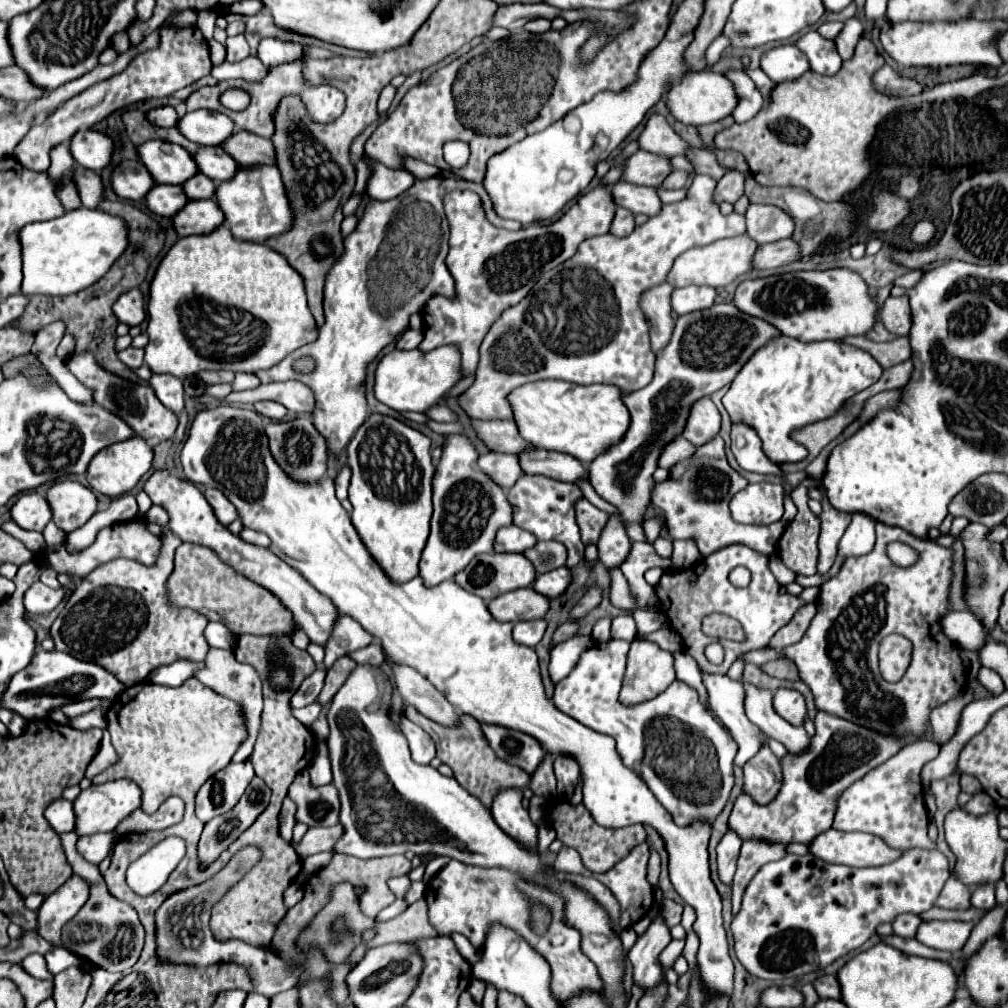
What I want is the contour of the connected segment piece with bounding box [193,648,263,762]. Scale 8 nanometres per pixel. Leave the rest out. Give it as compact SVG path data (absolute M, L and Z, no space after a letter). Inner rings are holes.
M209 648L207 652L207 660L203 660L203 668L197 670L193 674L199 682L203 682L207 688L215 690L217 694L221 696L227 696L235 702L239 702L245 712L247 712L247 740L239 746L239 750L235 752L233 756L233 762L243 762L251 756L253 752L253 746L255 746L255 740L257 740L257 734L259 734L259 728L261 728L261 710L263 710L263 698L261 698L261 680L259 680L259 674L255 672L253 666L249 664L241 664L235 660L233 652L231 650L219 650L219 648Z

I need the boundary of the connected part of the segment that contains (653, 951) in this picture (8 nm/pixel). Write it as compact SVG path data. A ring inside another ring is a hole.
M657 916L649 930L639 936L635 946L629 950L629 960L633 964L633 982L643 988L643 992L649 992L657 988L663 978L663 968L659 962L661 950L671 942L669 928L663 924L661 916Z

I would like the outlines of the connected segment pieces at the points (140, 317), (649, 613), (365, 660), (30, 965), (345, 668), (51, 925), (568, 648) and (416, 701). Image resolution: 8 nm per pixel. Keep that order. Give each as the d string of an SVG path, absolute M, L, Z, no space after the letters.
M135 288L121 294L113 304L113 316L127 326L141 324L145 320L145 302L141 292Z
M635 610L633 618L637 622L639 634L651 634L653 630L659 630L659 628L667 626L663 616L657 610Z
M373 642L373 644L369 644L367 648L363 648L363 650L355 652L355 654L361 656L361 658L355 658L357 664L373 664L373 666L381 666L383 660L385 660L385 654L383 654L379 642Z
M31 954L27 956L21 966L31 974L31 976L37 976L37 978L43 978L43 980L51 980L53 976L47 974L47 966L45 966L45 958L41 954Z
M341 656L339 660L335 660L335 664L329 668L327 678L325 678L325 686L317 698L317 702L321 706L327 706L331 702L331 696L335 696L335 692L343 686L343 680L349 676L349 672L355 668L355 662L347 656Z
M71 876L57 892L47 896L37 910L37 932L53 946L61 946L61 928L87 902L89 888L79 876Z
M575 636L575 638L569 638L569 640L561 642L561 644L557 644L551 650L551 662L549 662L551 682L557 684L559 680L563 680L573 670L579 656L591 646L593 646L591 636Z
M393 664L391 670L395 676L395 686L407 704L415 706L423 716L441 726L447 728L459 726L461 714L417 670L403 664Z

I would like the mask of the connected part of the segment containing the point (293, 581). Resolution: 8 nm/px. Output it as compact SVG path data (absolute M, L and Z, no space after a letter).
M161 470L161 472L155 472L147 480L145 492L153 500L153 504L163 506L167 510L169 528L183 542L193 542L193 544L211 548L237 574L243 574L245 578L267 588L269 592L275 592L275 596L285 604L285 608L291 610L293 618L299 622L301 630L309 636L309 640L325 646L339 612L337 612L335 604L331 604L331 600L327 596L323 596L321 592L311 588L311 584L307 584L307 580L303 580L303 576L299 576L299 572L295 572L289 564L283 564L283 560L279 560L271 550L247 544L247 542L239 540L239 536L231 534L223 524L219 524L219 520L213 514L213 508L209 506L205 496L199 492L199 488L193 482L173 476L169 470Z

